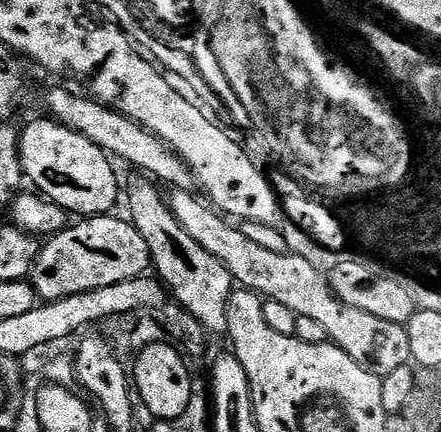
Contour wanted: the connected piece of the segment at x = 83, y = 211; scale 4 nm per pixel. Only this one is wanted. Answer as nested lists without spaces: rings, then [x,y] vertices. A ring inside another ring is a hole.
[[[51,118],[36,120],[28,129],[20,132],[20,164],[24,168],[25,177],[30,181],[39,195],[57,204],[65,213],[77,212],[76,216],[87,218],[90,216],[102,216],[113,211],[116,199],[121,199],[122,188],[116,181],[116,172],[112,169],[113,161],[108,153],[103,152],[90,138],[70,130],[66,126],[57,124]]]

